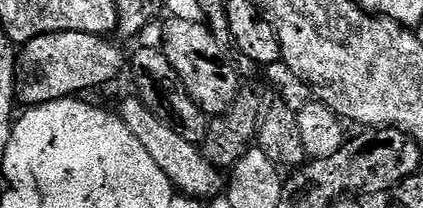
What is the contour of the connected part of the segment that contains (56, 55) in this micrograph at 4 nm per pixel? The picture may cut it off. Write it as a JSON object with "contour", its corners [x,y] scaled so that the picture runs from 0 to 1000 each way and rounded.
{"contour":[[[139,149],[137,159],[109,159],[106,168],[92,168],[80,178],[69,207],[54,212],[45,231],[43,279],[38,288],[38,447],[50,500],[64,505],[66,514],[95,510],[109,490],[128,490],[139,476],[156,476],[163,466],[187,462],[187,438],[208,438],[215,418],[246,418],[253,399],[265,399],[284,361],[284,337],[296,337],[298,322],[298,245],[281,226],[274,207],[262,207],[262,183],[243,168],[225,168],[222,159],[203,159],[201,149]]]}

